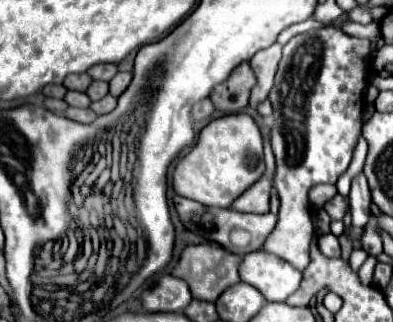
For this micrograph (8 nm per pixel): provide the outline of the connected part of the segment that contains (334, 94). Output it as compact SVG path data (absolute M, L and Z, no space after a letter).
M323 27L313 29L309 33L295 35L283 47L283 59L279 63L275 75L275 87L269 93L273 103L273 129L271 129L271 145L277 161L275 171L275 189L281 199L279 221L273 233L267 237L263 251L277 255L291 263L295 269L303 271L309 265L309 249L311 239L315 235L315 227L311 221L311 201L309 191L319 183L335 183L341 173L347 171L353 149L357 145L357 137L361 131L361 111L363 111L363 89L369 85L369 41L345 35L339 27Z

